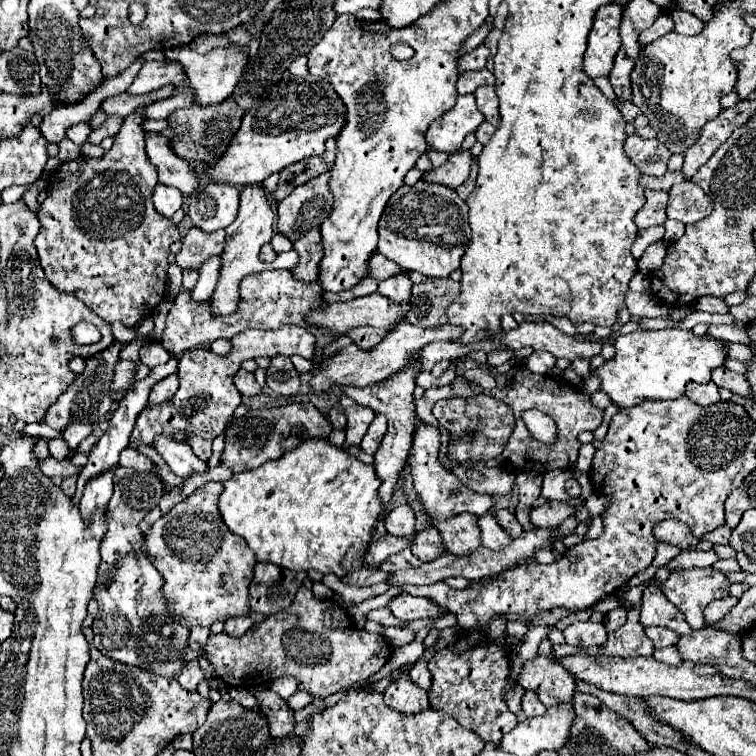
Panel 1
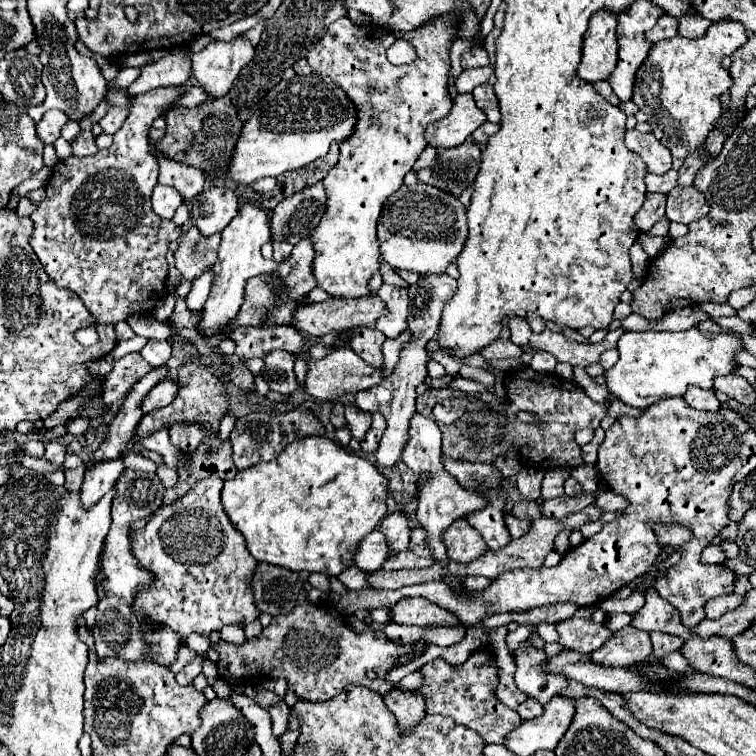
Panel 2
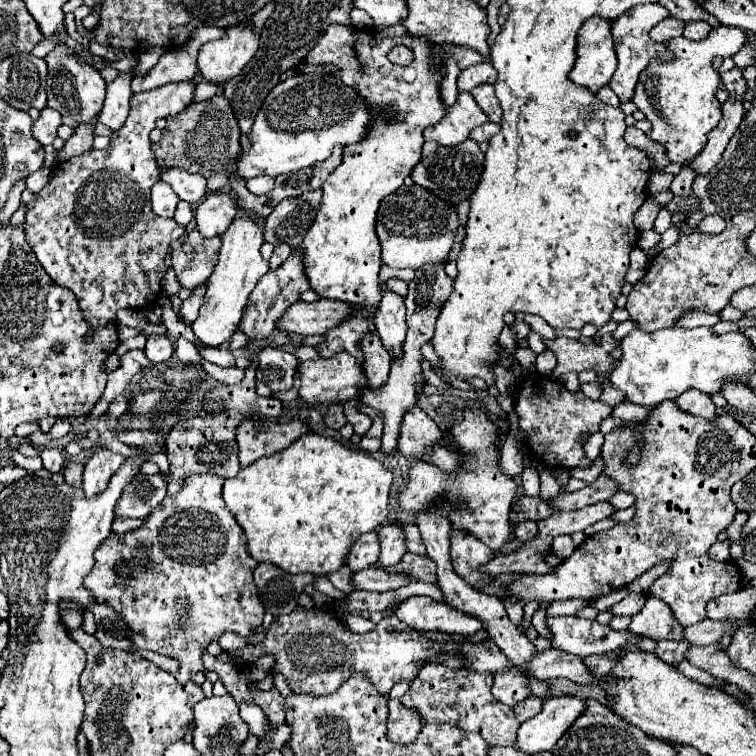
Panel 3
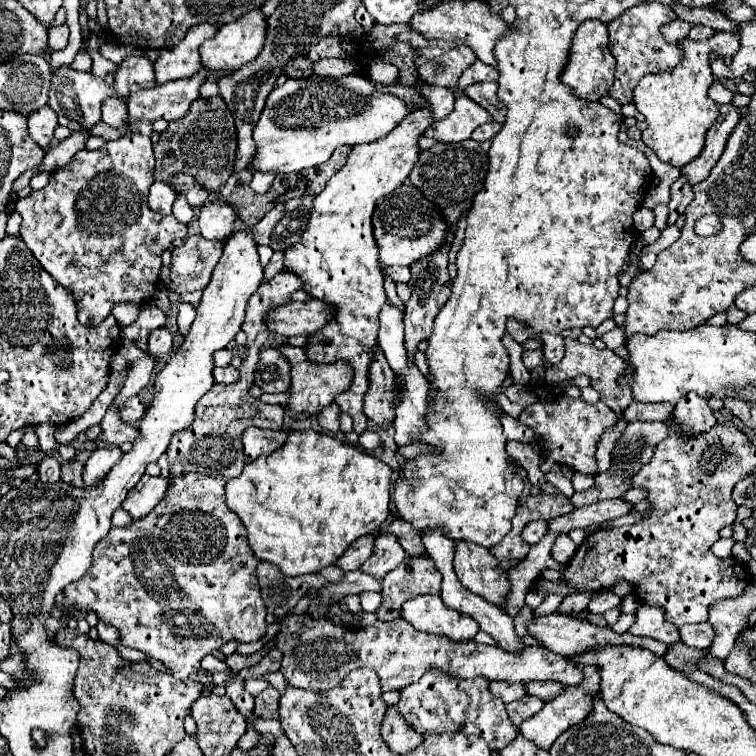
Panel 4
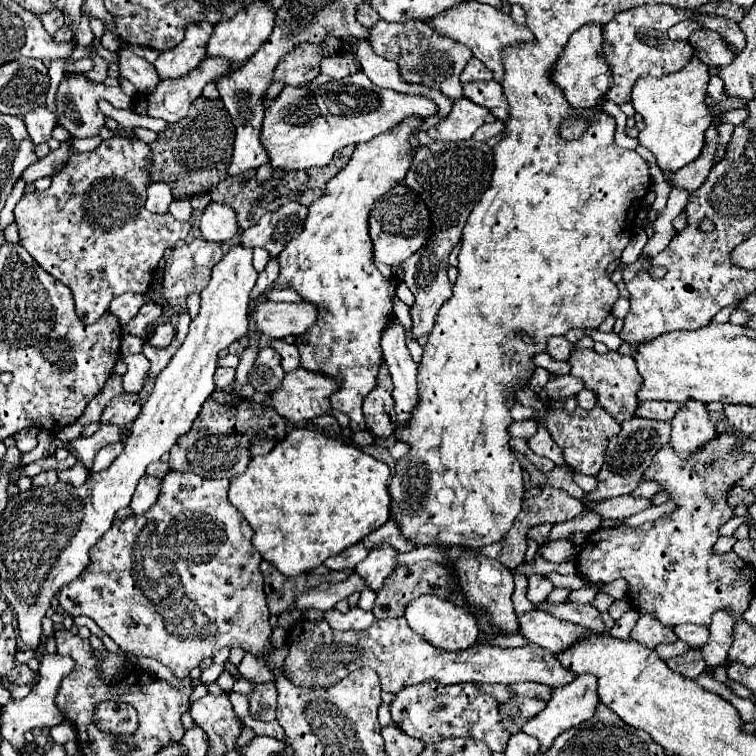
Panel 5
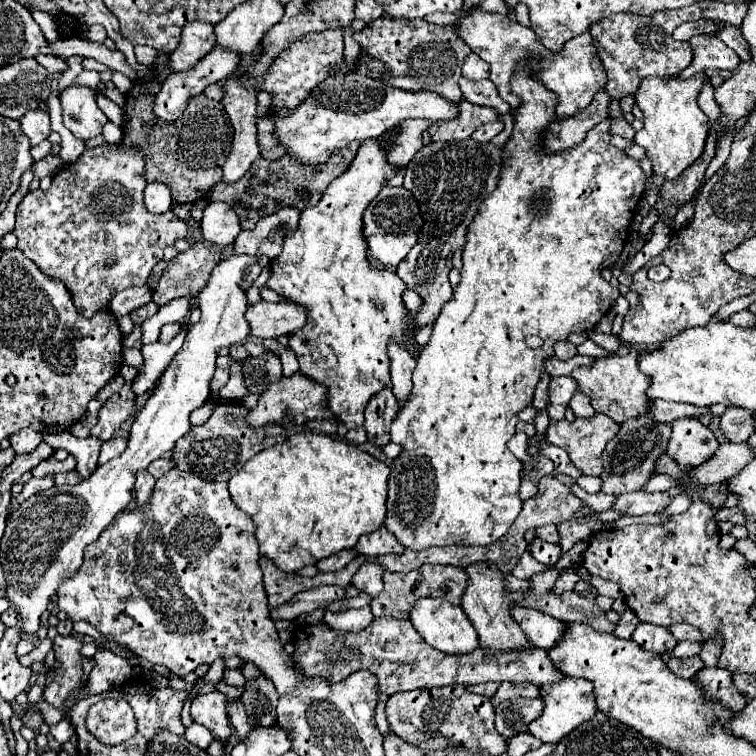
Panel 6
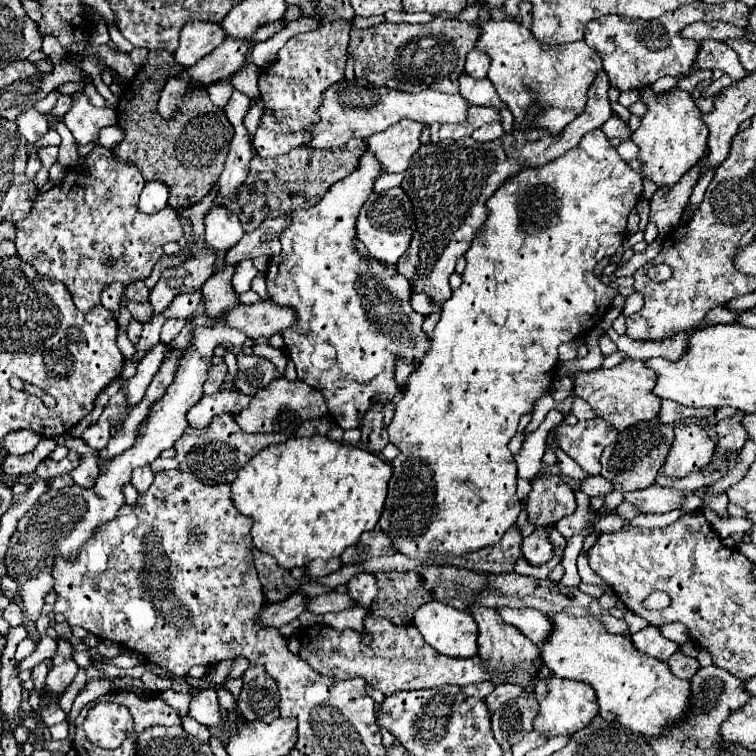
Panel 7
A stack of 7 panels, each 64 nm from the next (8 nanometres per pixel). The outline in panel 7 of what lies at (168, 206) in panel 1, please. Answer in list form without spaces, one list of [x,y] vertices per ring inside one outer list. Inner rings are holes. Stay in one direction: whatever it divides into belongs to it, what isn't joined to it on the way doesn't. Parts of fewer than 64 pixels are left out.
[[[146,182],[140,194],[140,210],[146,214],[160,212],[168,206],[168,188],[162,182]]]

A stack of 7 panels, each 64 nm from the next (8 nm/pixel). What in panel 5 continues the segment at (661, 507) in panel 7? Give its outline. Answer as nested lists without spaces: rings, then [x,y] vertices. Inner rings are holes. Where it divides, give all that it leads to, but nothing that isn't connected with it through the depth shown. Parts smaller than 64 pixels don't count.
[[[618,496],[604,502],[598,502],[594,508],[586,508],[588,512],[596,512],[602,516],[602,520],[624,520],[626,516],[632,516],[644,508],[650,506],[650,500],[646,498],[634,498],[634,496]]]

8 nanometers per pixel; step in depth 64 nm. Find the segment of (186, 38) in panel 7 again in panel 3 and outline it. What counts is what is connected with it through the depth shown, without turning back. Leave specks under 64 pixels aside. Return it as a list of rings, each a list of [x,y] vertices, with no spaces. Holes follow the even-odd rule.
[[[200,28],[184,46],[166,52],[144,76],[132,80],[132,92],[146,92],[172,82],[192,82],[196,76],[196,54],[202,44],[226,36],[226,28]]]

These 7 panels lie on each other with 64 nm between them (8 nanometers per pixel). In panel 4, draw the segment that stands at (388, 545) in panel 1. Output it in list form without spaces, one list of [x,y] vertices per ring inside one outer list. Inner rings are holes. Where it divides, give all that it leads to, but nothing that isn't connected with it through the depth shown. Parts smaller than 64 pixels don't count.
[[[374,534],[360,536],[346,552],[340,556],[340,562],[336,562],[342,570],[360,570],[360,566],[374,554]]]

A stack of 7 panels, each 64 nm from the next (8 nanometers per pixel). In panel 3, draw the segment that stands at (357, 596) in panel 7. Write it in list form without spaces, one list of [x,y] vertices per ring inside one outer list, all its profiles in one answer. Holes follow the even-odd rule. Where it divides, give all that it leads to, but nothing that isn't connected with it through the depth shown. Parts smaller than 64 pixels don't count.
[[[386,522],[378,530],[378,538],[380,538],[380,546],[382,546],[378,566],[386,568],[386,566],[400,562],[400,558],[406,554],[402,526],[398,522]]]

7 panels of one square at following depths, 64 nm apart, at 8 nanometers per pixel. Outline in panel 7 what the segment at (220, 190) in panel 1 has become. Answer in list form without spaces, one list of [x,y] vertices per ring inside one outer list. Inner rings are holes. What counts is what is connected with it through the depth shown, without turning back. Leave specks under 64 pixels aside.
[[[214,204],[206,212],[204,226],[206,226],[204,238],[206,238],[208,246],[214,250],[222,250],[222,252],[230,250],[244,234],[236,214],[226,210],[226,206],[222,206],[222,204]]]

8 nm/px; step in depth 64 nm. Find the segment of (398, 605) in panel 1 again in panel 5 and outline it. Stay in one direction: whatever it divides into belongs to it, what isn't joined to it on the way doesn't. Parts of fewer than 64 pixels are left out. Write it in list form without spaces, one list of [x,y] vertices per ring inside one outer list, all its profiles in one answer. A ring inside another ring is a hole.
[[[586,584],[586,586],[580,588],[580,590],[572,590],[568,598],[570,598],[570,602],[574,602],[574,604],[590,604],[590,602],[594,600],[596,592],[598,592],[598,586],[596,586],[596,584]],[[420,596],[412,600],[406,608],[404,618],[408,620],[414,632],[422,634],[424,638],[428,638],[428,642],[432,642],[434,646],[442,646],[444,650],[464,650],[476,642],[476,636],[480,632],[478,620],[472,618],[468,610],[456,608],[448,600],[442,600],[436,596]]]

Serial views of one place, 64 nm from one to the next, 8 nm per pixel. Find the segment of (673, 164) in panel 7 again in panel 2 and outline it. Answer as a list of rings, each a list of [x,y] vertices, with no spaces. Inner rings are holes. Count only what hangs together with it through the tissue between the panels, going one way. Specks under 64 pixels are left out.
[[[736,20],[712,22],[708,32],[700,38],[666,38],[652,44],[646,60],[636,72],[634,104],[650,118],[654,136],[672,152],[674,158],[686,158],[688,152],[700,146],[710,130],[712,122],[722,114],[720,94],[732,88],[732,78],[722,60],[748,42],[746,28]]]

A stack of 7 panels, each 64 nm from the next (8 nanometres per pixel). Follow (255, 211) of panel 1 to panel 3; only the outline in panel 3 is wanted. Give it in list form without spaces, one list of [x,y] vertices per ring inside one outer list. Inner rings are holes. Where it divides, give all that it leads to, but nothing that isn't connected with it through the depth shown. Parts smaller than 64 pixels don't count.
[[[242,212],[242,216],[238,216],[220,238],[222,248],[218,252],[214,272],[208,278],[208,292],[204,296],[204,304],[200,308],[200,316],[192,322],[194,334],[212,348],[230,340],[244,314],[250,292],[254,290],[256,282],[270,270],[270,264],[260,254],[260,246],[264,242],[264,226],[252,214]]]

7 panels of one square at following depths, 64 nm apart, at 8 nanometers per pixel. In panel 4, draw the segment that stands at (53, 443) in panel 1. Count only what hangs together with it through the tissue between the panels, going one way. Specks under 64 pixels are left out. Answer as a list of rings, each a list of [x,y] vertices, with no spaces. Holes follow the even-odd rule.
[[[46,454],[38,464],[38,474],[42,482],[58,482],[60,480],[60,462],[56,456]]]

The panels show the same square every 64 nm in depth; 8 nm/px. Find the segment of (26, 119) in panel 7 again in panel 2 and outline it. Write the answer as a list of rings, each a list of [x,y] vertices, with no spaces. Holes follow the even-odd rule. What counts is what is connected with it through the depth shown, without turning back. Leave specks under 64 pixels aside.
[[[48,110],[36,124],[36,132],[44,144],[54,144],[60,138],[60,130],[70,122],[70,116],[62,110]]]

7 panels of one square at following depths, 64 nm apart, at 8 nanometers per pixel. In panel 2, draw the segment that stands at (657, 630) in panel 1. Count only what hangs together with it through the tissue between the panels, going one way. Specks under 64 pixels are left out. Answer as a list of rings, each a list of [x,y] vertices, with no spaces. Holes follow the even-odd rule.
[[[652,632],[652,646],[654,646],[654,656],[662,658],[664,654],[672,652],[672,650],[680,650],[682,646],[682,638],[678,638],[676,634],[666,634],[666,632]]]

